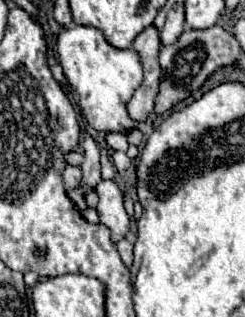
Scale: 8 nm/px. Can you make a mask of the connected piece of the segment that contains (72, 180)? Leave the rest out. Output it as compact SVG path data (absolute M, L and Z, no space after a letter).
M67 166L67 168L65 168L65 172L63 172L63 182L65 182L65 188L67 188L67 192L69 192L69 190L75 190L75 188L79 188L79 186L81 186L81 178L83 178L83 174L81 174L81 168Z

